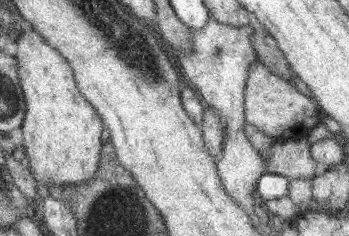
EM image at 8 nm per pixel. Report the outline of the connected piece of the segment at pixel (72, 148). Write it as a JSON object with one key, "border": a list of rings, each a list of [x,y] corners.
{"border":[[[36,29],[22,35],[16,53],[20,61],[22,89],[26,91],[28,115],[22,127],[26,165],[44,187],[82,185],[98,177],[102,169],[102,151],[108,141],[108,127],[102,115],[78,87],[76,71],[70,61]]]}

